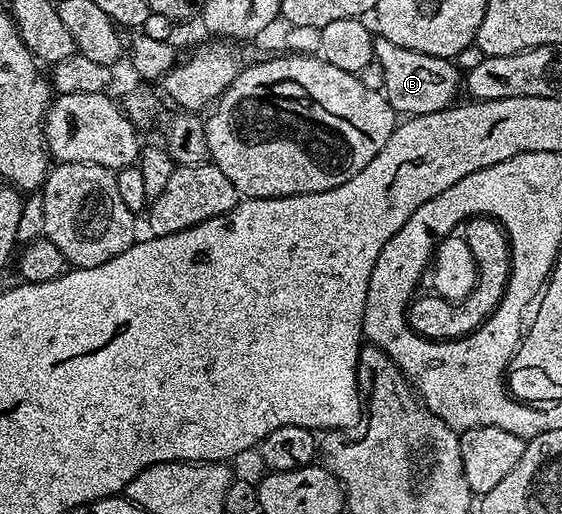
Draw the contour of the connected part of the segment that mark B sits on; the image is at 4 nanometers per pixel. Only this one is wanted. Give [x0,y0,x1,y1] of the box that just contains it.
[374,36,462,117]

